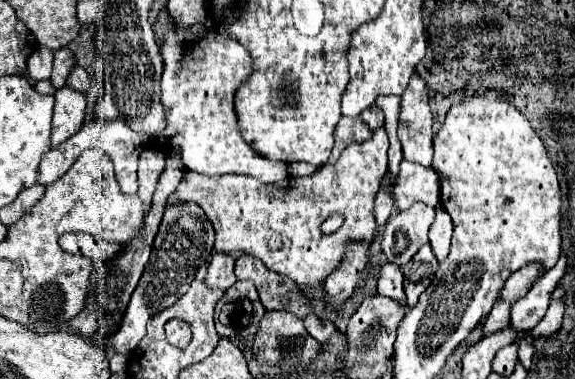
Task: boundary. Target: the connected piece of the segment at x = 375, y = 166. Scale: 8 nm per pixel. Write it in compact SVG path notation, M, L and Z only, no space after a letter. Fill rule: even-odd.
M377 130L369 142L347 146L335 164L321 166L313 176L289 178L289 188L265 184L243 174L203 176L185 172L177 196L179 202L197 202L215 228L217 252L253 254L269 270L283 274L301 288L321 286L343 262L349 242L373 244L377 234L375 196L387 172L387 134ZM333 212L345 216L345 224L333 234L321 234L321 224Z

